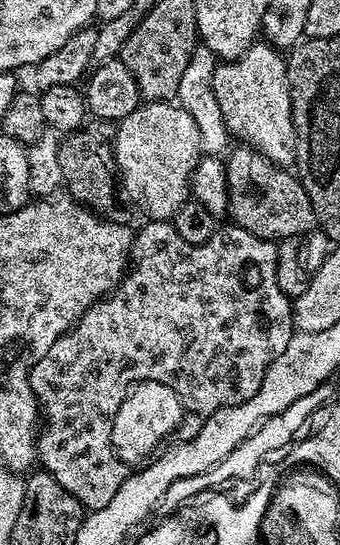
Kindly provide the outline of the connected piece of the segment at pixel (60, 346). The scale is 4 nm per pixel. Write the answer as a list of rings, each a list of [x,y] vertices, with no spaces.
[[[147,220],[146,226],[135,232],[134,245],[130,249],[130,260],[128,262],[128,275],[122,278],[119,285],[112,292],[107,293],[105,297],[98,300],[95,305],[83,314],[82,318],[68,330],[52,347],[41,350],[38,362],[30,365],[30,381],[35,399],[40,406],[40,428],[36,438],[36,457],[40,462],[41,468],[47,473],[51,473],[68,491],[81,503],[87,510],[93,511],[104,507],[112,500],[112,495],[120,491],[120,483],[128,476],[128,465],[125,461],[114,453],[112,441],[113,420],[116,419],[114,410],[118,408],[118,402],[122,398],[123,389],[126,389],[127,382],[133,381],[134,377],[146,377],[146,384],[155,384],[156,379],[160,383],[166,384],[176,393],[182,401],[183,423],[181,432],[183,434],[194,436],[199,433],[200,427],[210,418],[216,410],[221,409],[224,405],[236,405],[240,401],[252,399],[256,391],[264,383],[264,375],[268,367],[284,351],[284,347],[290,342],[296,330],[293,323],[293,311],[291,309],[291,298],[286,296],[284,291],[280,291],[280,283],[276,279],[276,263],[278,262],[278,246],[269,237],[257,237],[252,235],[252,231],[244,231],[233,223],[225,227],[219,227],[208,239],[208,243],[193,245],[184,243],[180,235],[176,235],[173,224],[167,221]]]

